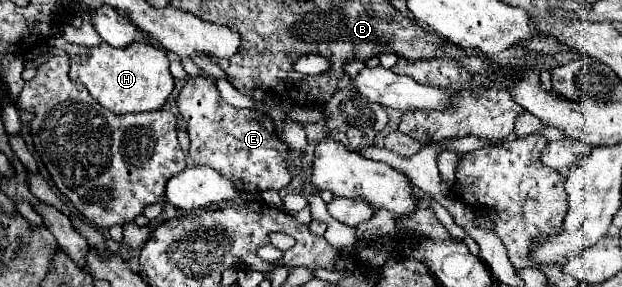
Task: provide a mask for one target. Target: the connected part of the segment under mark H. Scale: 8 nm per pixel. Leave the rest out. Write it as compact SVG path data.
M53 35L47 43L53 43L67 51L67 55L71 57L71 81L85 85L91 97L115 115L161 109L173 91L173 77L169 73L167 53L151 43L131 43L123 49L115 49L107 43L87 47L71 45L61 35Z

